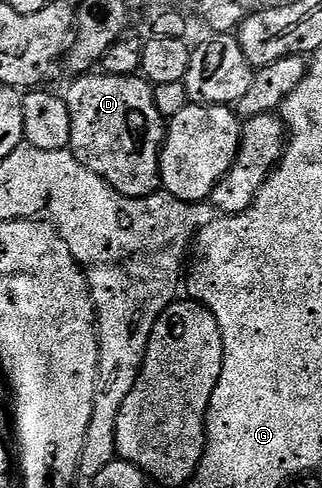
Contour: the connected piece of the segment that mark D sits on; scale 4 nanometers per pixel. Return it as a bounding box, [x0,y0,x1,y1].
[63,71,167,197]

